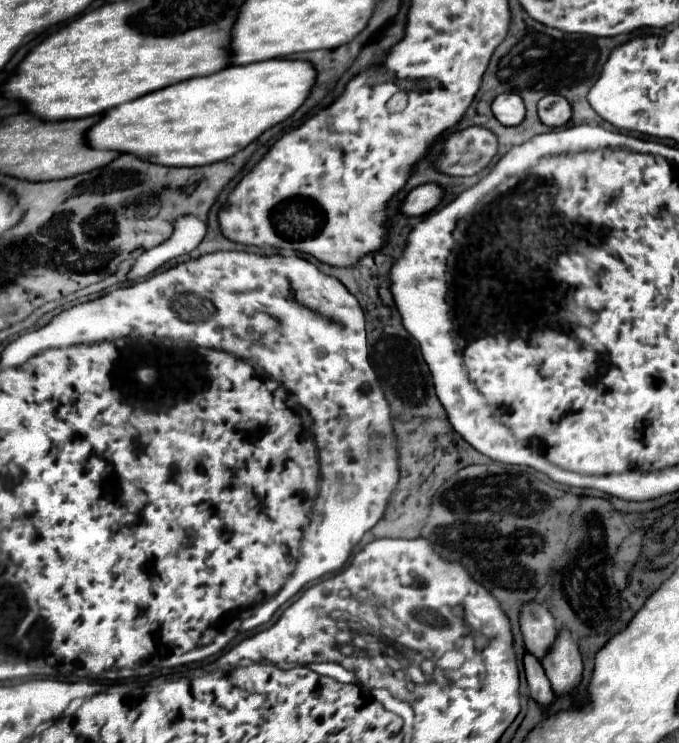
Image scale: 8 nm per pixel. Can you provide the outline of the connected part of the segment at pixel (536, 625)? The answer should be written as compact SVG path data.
M522 604L520 608L520 632L526 648L542 660L546 650L552 646L558 624L542 604Z

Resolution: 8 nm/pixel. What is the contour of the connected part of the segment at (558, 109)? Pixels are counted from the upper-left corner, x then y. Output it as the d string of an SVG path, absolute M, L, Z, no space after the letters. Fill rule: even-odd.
M548 94L538 102L538 116L546 126L564 126L572 118L572 106L558 94Z

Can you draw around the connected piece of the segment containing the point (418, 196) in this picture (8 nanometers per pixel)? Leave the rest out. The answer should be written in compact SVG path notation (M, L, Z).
M422 184L418 188L414 188L404 204L402 204L402 212L408 216L424 216L428 212L432 212L440 200L444 196L444 188L438 184Z

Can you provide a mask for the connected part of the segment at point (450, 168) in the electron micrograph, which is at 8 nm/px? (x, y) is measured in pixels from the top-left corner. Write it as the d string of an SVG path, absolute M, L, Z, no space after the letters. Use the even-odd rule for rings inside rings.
M480 126L452 132L446 138L444 154L436 168L450 176L474 176L482 172L498 154L498 138Z

